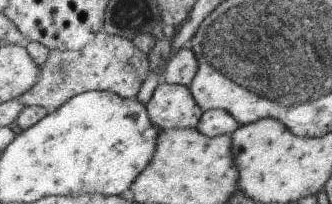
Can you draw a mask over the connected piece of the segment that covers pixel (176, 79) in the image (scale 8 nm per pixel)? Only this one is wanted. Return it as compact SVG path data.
M179 48L166 60L160 80L168 84L188 86L197 71L198 65L192 49Z

